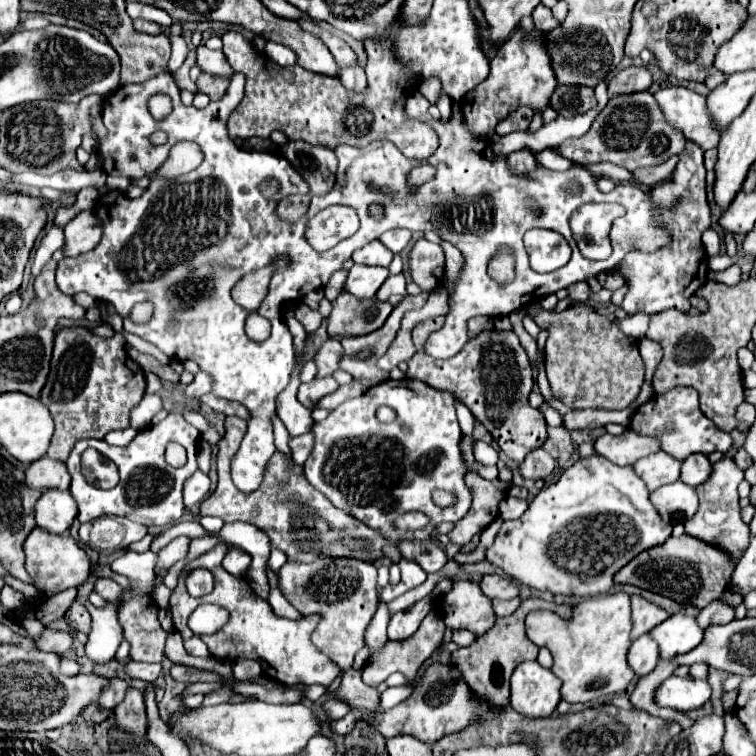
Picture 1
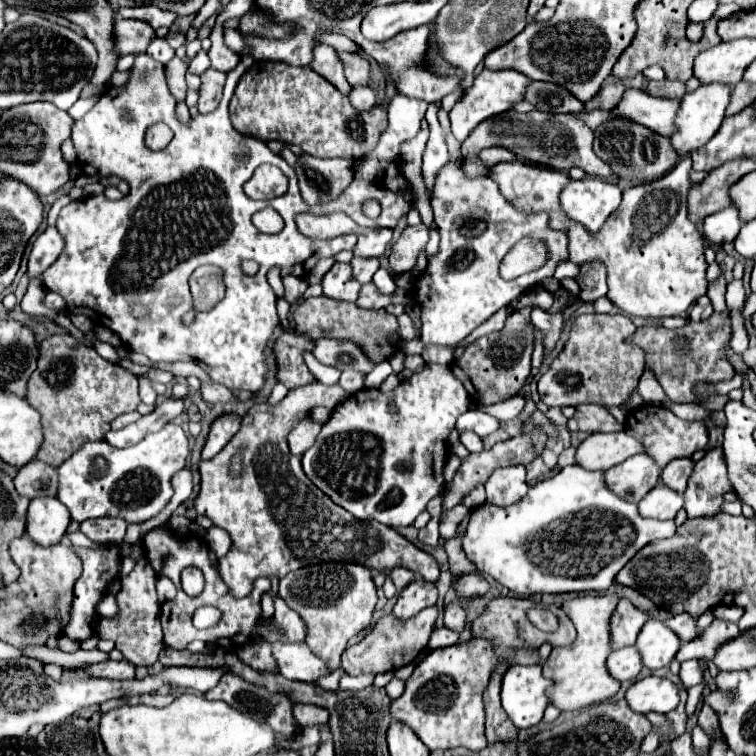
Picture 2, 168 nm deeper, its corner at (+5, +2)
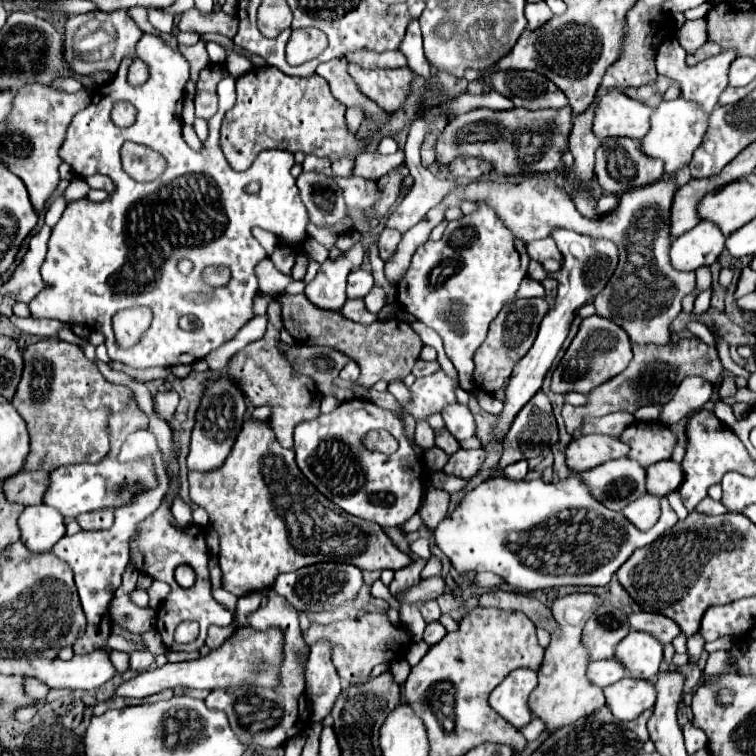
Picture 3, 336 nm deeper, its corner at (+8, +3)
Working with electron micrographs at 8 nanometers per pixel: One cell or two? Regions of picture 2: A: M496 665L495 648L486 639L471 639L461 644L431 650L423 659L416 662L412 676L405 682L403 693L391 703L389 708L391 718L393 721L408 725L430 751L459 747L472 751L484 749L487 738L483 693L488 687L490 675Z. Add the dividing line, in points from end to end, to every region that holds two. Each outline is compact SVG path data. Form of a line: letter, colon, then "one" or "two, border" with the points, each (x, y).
A: one

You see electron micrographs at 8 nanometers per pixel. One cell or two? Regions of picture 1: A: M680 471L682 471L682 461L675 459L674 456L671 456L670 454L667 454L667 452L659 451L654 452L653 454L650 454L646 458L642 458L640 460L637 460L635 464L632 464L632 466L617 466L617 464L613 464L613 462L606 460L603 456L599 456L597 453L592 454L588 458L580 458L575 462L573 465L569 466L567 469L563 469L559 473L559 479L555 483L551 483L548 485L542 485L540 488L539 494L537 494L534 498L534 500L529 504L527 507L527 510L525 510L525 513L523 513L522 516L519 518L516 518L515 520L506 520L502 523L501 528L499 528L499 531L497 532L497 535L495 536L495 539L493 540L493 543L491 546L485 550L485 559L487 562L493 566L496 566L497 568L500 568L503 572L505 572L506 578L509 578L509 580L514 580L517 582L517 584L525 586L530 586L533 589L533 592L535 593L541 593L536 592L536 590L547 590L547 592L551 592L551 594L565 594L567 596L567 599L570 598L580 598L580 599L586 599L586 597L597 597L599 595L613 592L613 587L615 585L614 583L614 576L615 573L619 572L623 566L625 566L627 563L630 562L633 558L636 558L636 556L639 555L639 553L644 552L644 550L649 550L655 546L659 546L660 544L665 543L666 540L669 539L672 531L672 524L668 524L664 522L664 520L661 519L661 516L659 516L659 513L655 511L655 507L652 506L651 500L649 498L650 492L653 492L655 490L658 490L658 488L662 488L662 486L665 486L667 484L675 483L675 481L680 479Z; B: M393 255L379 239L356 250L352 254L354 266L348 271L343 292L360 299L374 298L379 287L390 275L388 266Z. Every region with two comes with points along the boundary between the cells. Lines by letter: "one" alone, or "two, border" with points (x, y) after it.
A: two, border (632, 466), (634, 473), (644, 483), (649, 492)
B: two, border (354, 264), (371, 265), (387, 267)

